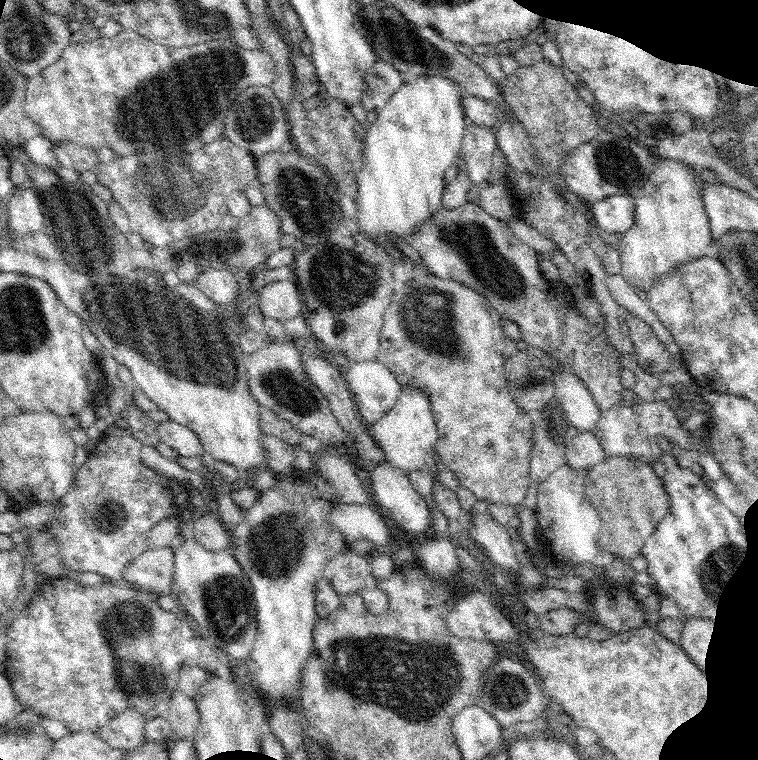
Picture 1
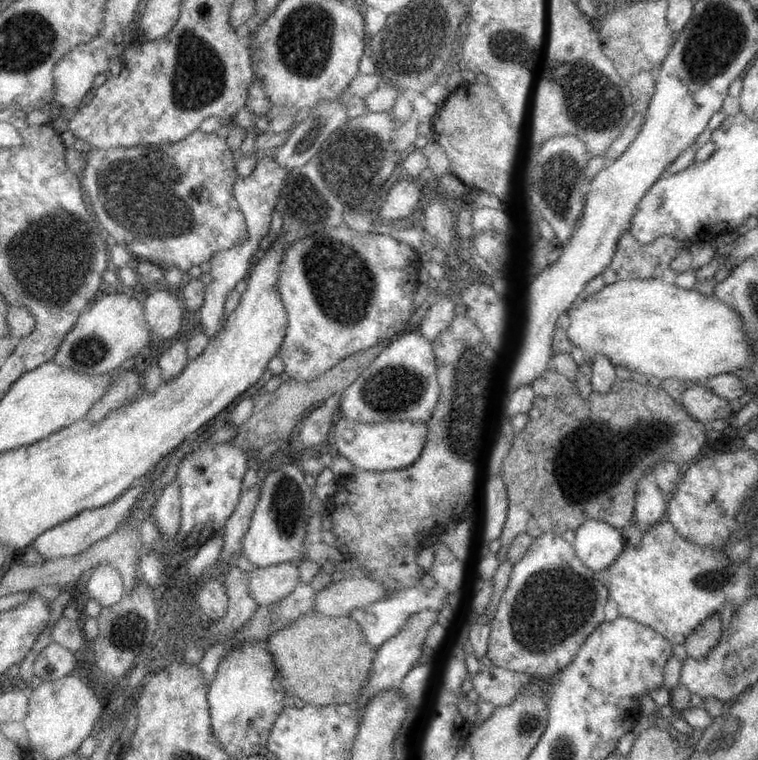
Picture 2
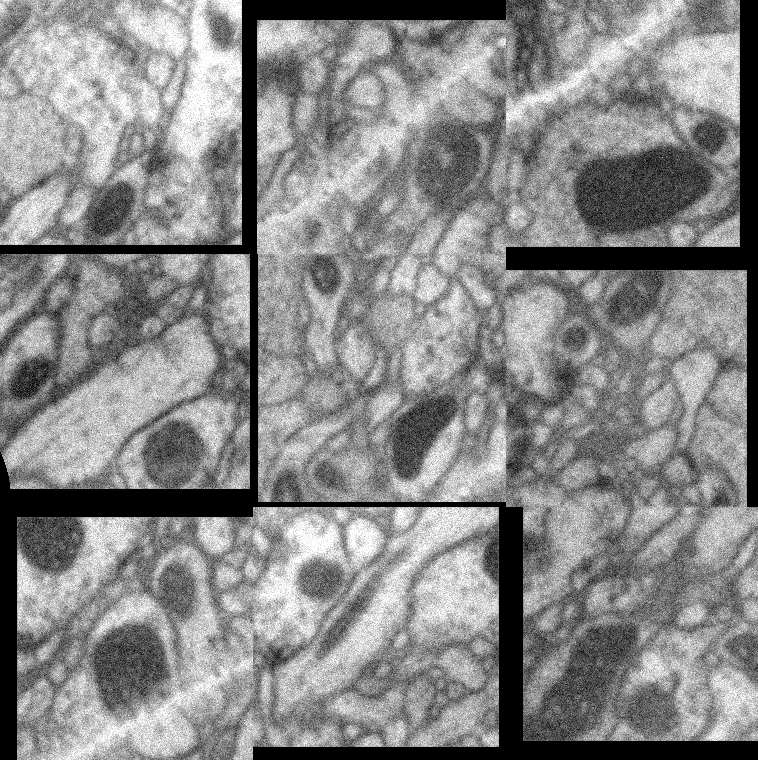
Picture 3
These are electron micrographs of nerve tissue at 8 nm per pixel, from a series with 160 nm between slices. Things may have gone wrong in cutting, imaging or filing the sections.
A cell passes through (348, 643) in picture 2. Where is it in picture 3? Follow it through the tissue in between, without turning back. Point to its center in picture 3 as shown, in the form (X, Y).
(20, 142)

